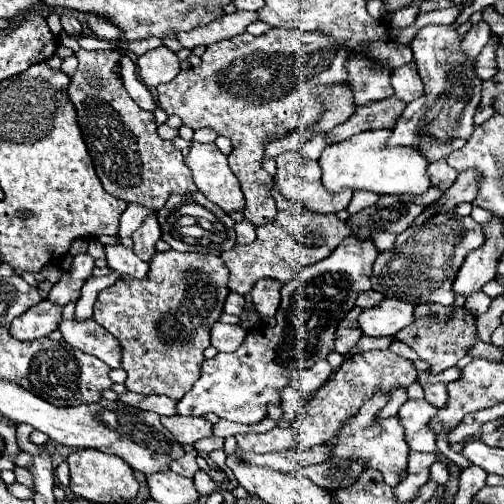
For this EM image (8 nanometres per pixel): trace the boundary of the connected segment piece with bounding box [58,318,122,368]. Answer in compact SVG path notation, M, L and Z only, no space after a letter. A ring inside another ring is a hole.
M92 318L88 320L60 320L58 330L62 332L64 340L82 352L88 352L102 362L106 362L110 368L120 368L122 350L120 342L108 334L106 328L98 326Z

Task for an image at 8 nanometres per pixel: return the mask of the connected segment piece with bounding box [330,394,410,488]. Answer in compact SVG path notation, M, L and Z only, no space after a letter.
M374 394L374 398L370 398L362 410L350 418L344 428L338 432L338 436L332 440L332 444L336 446L330 456L338 456L338 458L364 458L368 468L376 468L382 472L386 484L390 484L392 488L398 486L398 482L404 478L406 470L408 470L408 456L410 456L410 448L404 440L404 428L398 424L398 418L386 418L386 420L376 420L378 410L384 408L384 404L388 402L386 394Z

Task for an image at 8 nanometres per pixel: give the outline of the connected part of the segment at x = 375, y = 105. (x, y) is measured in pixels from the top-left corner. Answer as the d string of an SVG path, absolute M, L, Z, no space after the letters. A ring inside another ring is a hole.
M396 96L384 98L382 102L372 102L370 106L360 106L348 122L344 122L342 126L336 126L326 136L332 144L336 144L358 132L388 128L388 126L392 128L404 108L406 108L406 104L402 104Z

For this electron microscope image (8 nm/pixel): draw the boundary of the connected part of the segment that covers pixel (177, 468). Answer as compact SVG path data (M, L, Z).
M192 450L192 452L186 452L180 460L174 460L172 462L172 470L176 472L176 474L182 474L182 476L186 476L186 478L192 478L200 468L198 468L198 464L196 464L196 450Z

